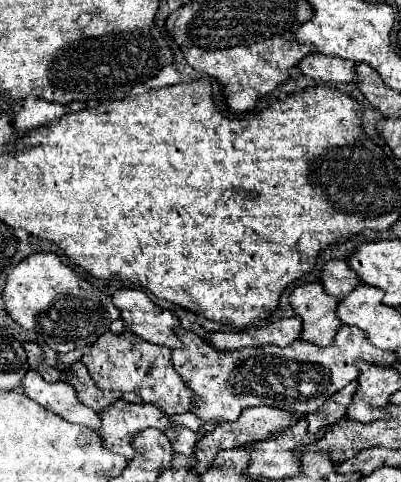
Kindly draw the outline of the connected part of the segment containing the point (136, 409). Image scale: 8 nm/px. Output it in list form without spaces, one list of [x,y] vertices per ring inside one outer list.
[[[123,399],[115,401],[111,409],[101,411],[101,421],[103,425],[99,433],[105,445],[127,459],[137,455],[137,449],[133,447],[137,433],[145,431],[147,427],[161,431],[175,427],[175,423],[161,411],[161,407],[149,403],[127,403]]]

